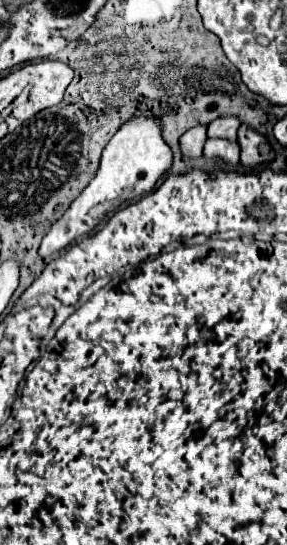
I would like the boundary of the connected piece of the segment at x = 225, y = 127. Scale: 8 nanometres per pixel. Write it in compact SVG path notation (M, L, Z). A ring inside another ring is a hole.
M221 117L215 119L213 123L207 125L207 137L219 137L219 139L227 139L227 141L237 141L237 129L241 123L237 123L237 119L233 117Z

